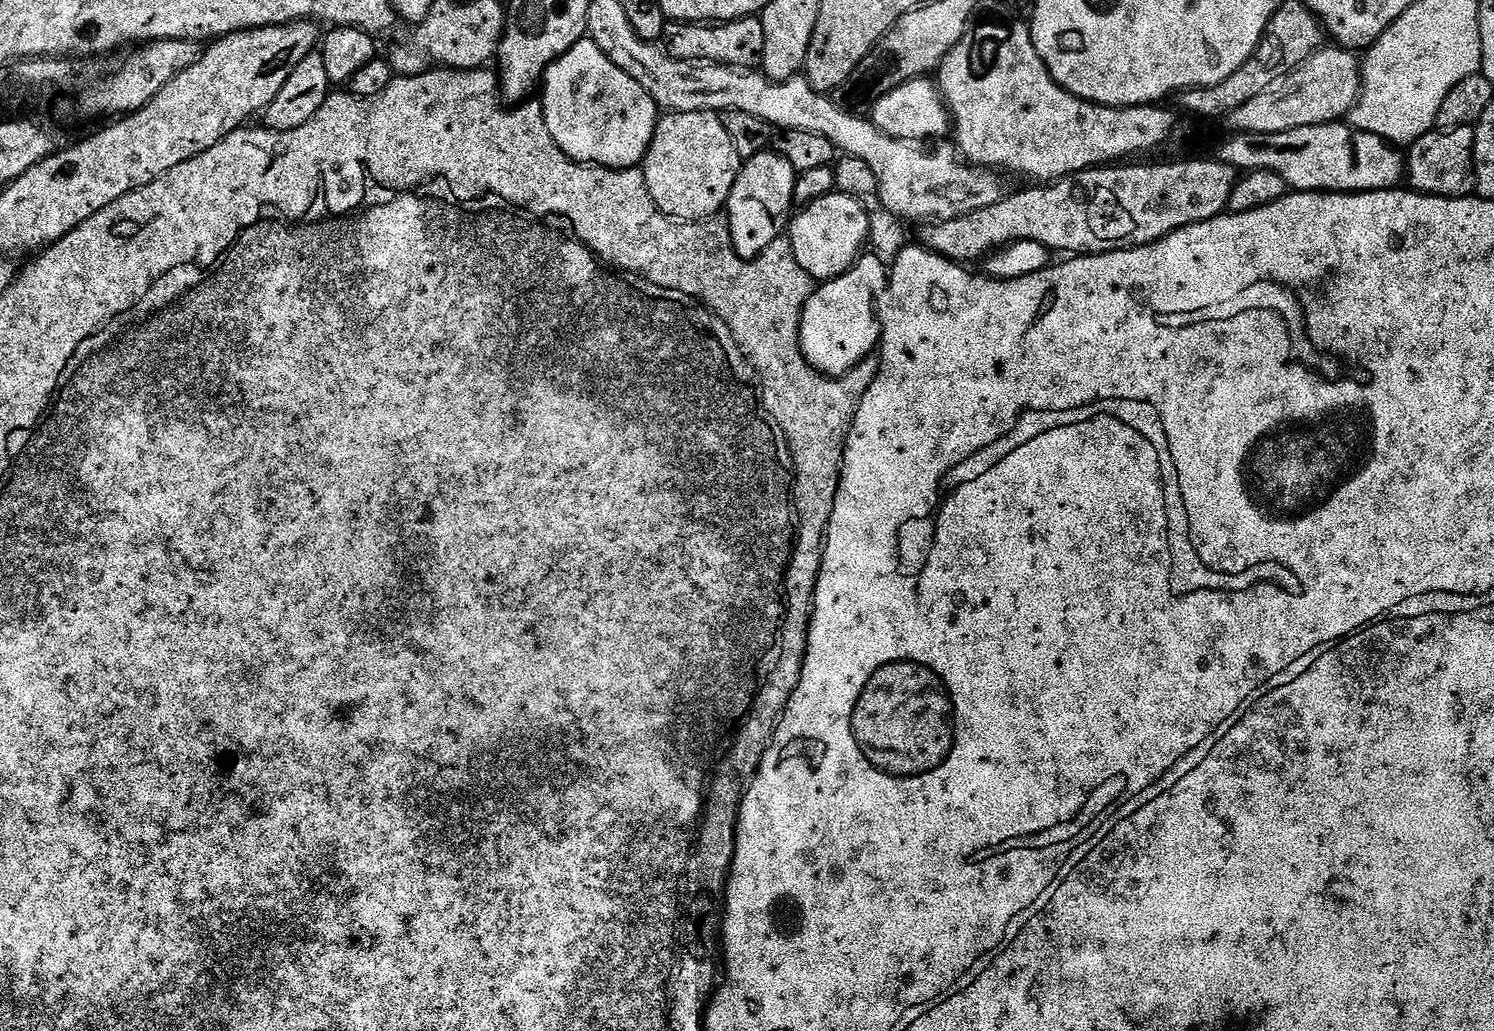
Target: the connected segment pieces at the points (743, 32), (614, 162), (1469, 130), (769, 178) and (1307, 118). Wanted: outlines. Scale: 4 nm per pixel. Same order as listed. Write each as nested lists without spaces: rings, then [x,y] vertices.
[[[759,15],[716,23],[668,22],[665,23],[662,40],[668,55],[676,60],[712,60],[716,64],[752,70],[764,58],[764,35]]]
[[[579,40],[556,59],[544,74],[542,92],[543,88],[546,126],[556,145],[571,160],[597,168],[643,165],[658,123],[654,98],[630,74],[618,70],[592,40]]]
[[[1475,127],[1450,128],[1433,130],[1418,138],[1406,152],[1406,184],[1414,192],[1422,192],[1425,196],[1445,196],[1457,200],[1459,196],[1469,195],[1474,188],[1474,165],[1472,151],[1474,150]]]
[[[775,150],[763,152],[743,161],[726,205],[732,248],[742,259],[752,260],[760,256],[762,250],[770,246],[770,242],[779,240],[785,235],[790,223],[790,213],[794,208],[792,195],[797,175],[790,162],[786,162],[786,158],[779,156]]]
[[[1321,47],[1293,72],[1287,72],[1274,86],[1266,86],[1246,106],[1234,110],[1230,118],[1237,133],[1278,134],[1286,130],[1298,130],[1302,126],[1335,124],[1343,121],[1360,96],[1361,61],[1353,53],[1339,47]]]

